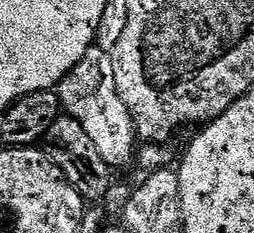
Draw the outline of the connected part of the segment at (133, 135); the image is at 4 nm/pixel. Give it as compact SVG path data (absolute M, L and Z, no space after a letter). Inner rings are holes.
M94 47L87 50L81 62L62 79L59 92L64 112L83 123L95 147L99 147L99 155L108 157L109 164L114 167L132 166L139 149L139 138L133 116L117 83L117 74L114 54L108 49Z

